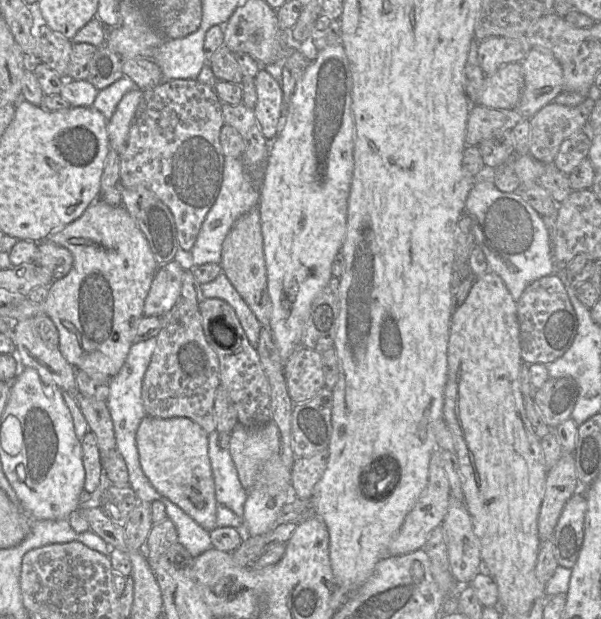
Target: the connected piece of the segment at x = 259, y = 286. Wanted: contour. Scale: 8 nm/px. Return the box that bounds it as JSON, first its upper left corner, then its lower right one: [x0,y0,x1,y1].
[220,207,272,328]

